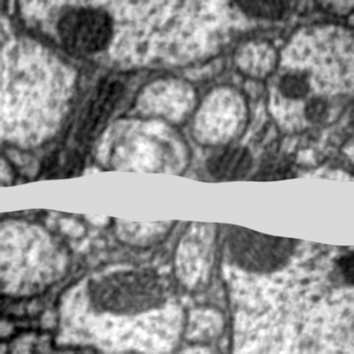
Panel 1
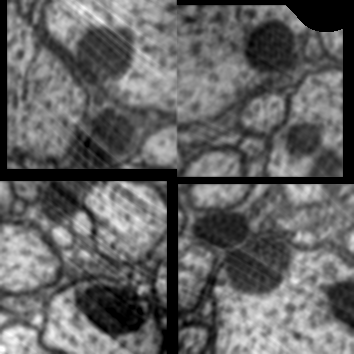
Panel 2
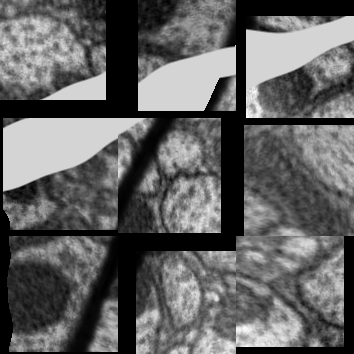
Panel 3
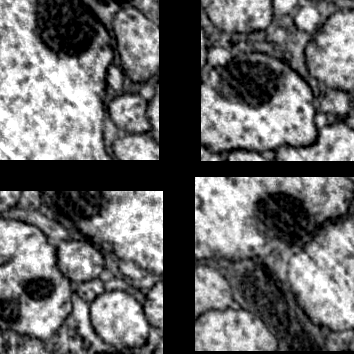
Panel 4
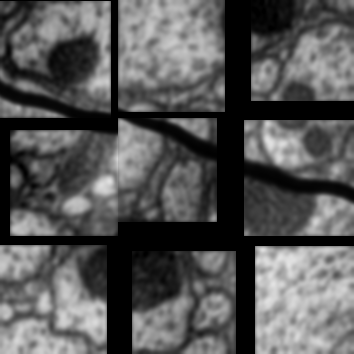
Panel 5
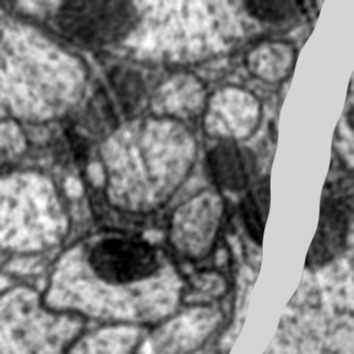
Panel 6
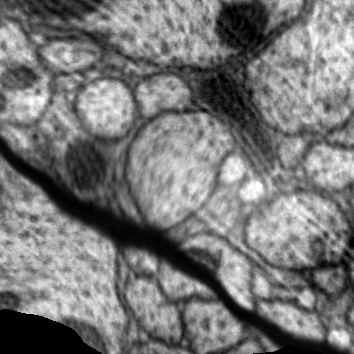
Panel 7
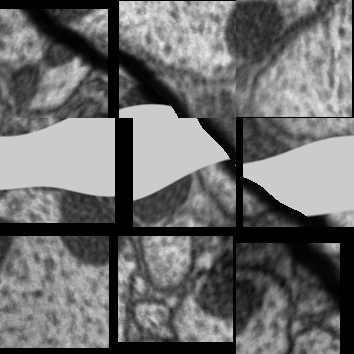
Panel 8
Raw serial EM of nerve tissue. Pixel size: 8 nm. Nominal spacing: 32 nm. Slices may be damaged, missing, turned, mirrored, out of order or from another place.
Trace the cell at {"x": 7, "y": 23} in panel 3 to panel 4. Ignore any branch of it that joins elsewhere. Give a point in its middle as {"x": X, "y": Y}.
{"x": 8, "y": 270}

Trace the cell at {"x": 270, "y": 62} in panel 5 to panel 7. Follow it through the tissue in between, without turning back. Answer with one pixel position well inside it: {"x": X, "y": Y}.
{"x": 65, "y": 56}

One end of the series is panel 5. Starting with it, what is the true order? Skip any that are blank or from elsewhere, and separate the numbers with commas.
5, 7, 1, 3, 2, 8, 4, 6

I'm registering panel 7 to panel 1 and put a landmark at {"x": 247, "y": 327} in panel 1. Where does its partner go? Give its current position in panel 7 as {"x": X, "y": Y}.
{"x": 100, "y": 256}

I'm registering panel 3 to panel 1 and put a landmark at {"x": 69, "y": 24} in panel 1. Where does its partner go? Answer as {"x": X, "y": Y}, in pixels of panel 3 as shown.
{"x": 302, "y": 80}

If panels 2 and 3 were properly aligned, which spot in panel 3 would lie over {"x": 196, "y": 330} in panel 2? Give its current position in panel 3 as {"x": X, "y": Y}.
{"x": 170, "y": 353}

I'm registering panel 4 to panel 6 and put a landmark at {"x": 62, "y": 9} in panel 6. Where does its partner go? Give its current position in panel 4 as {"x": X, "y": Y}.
{"x": 304, "y": 208}

